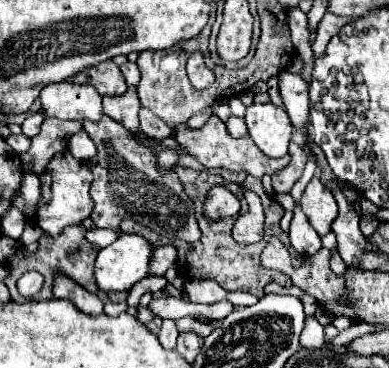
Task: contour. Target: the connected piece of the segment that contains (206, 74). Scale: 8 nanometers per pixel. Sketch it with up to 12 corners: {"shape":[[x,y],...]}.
{"shape":[[194,51],[186,63],[188,79],[196,89],[214,83],[214,71],[204,55]]}

